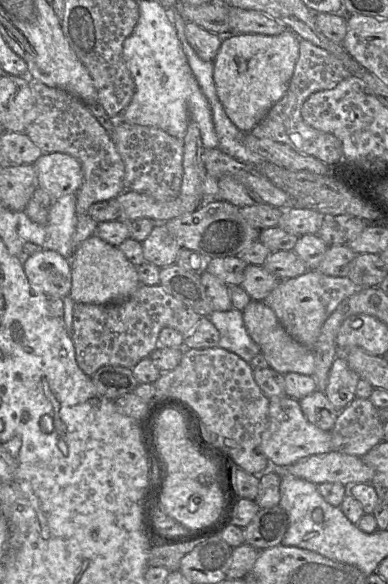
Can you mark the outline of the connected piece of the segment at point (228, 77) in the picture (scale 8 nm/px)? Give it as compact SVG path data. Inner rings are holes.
M291 30L279 35L229 34L222 39L213 61L215 90L231 122L248 133L286 94L299 57L301 39Z

